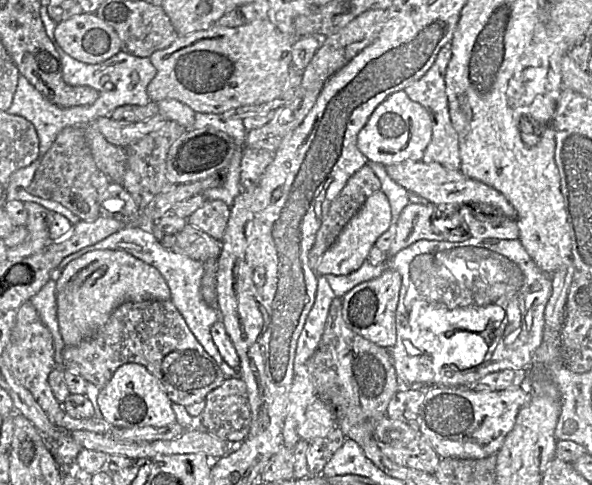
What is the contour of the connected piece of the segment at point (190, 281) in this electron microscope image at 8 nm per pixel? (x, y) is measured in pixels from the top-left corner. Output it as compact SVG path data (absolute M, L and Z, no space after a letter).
M125 227L104 240L87 246L67 257L65 257L58 267L52 271L51 279L56 281L60 278L61 271L73 260L82 255L96 250L115 250L124 251L143 262L155 267L165 279L170 293L171 301L184 318L190 331L205 351L216 361L226 378L239 378L237 369L233 369L227 364L220 355L218 348L213 342L211 336L211 327L219 321L219 312L217 309L208 306L200 293L201 279L204 274L203 263L193 260L185 255L177 254L172 249L164 248L153 235L150 229L140 229L137 227Z

